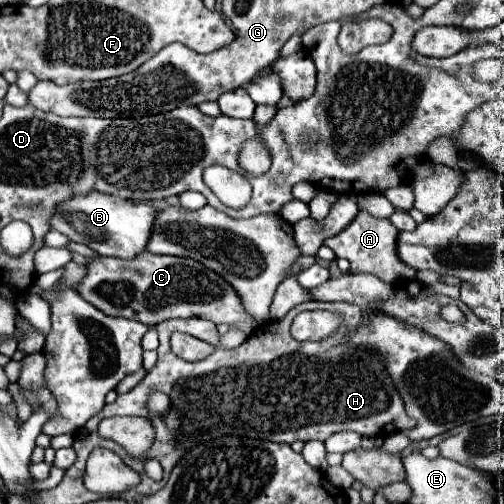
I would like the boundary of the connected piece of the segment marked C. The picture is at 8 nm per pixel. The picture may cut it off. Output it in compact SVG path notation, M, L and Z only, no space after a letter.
M148 251L138 253L134 259L92 257L86 261L86 275L76 285L76 291L84 301L110 317L136 319L150 327L168 319L202 317L216 325L242 325L248 335L256 329L256 321L242 309L234 289L218 273L194 259L152 255Z

